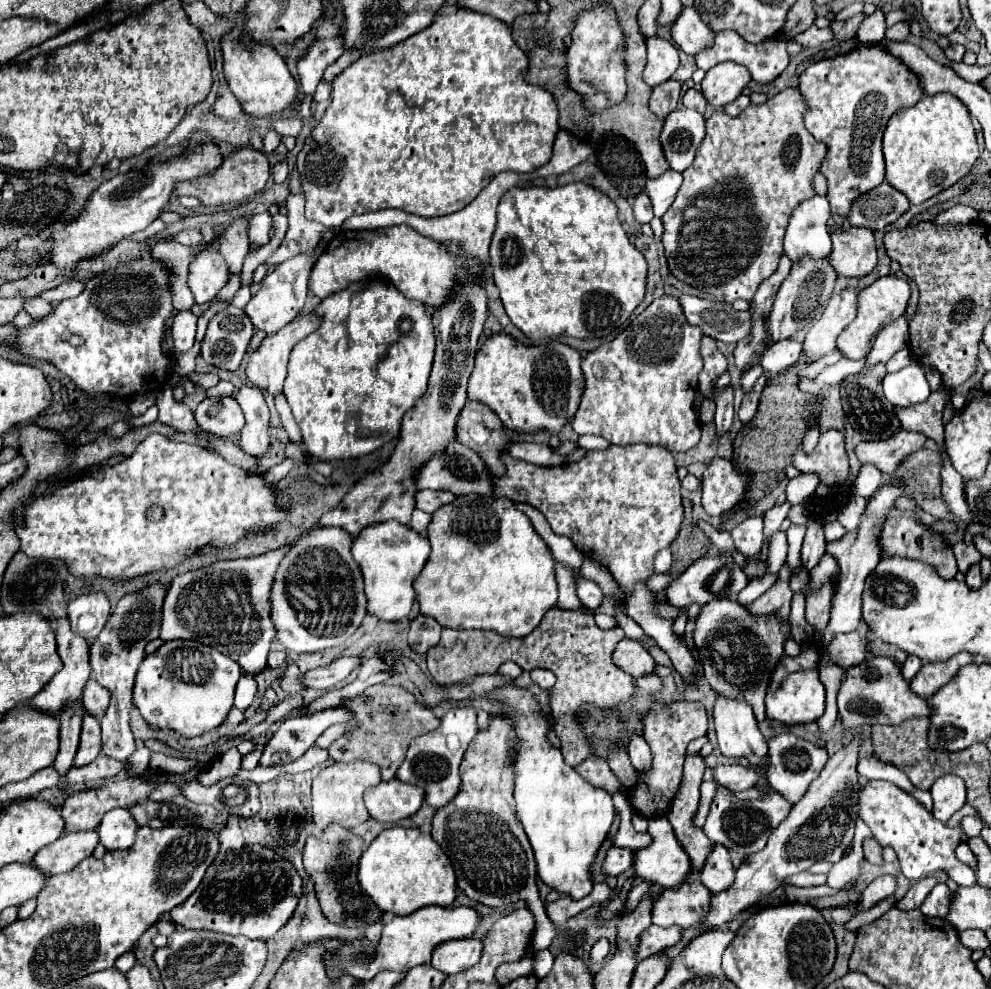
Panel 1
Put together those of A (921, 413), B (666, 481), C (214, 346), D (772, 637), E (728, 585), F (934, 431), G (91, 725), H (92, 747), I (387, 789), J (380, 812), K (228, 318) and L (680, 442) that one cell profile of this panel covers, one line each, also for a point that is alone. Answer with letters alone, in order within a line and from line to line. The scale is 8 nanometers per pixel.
A F
B
C K
D
E
G H
I J
L

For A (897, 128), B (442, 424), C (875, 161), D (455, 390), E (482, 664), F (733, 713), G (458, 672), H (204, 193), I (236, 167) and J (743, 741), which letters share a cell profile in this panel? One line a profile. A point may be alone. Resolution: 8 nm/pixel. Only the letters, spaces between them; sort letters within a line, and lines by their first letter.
A
B D
C
E G
F J
H I

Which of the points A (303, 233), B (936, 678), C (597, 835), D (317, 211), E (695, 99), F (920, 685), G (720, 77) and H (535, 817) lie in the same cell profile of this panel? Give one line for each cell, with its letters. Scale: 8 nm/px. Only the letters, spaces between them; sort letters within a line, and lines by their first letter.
A
B F
C H
D
E
G

